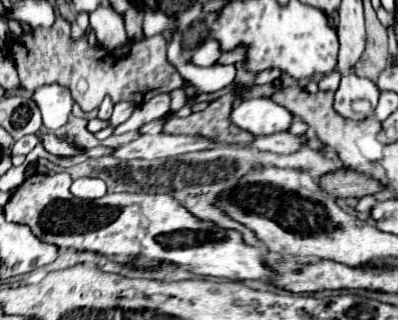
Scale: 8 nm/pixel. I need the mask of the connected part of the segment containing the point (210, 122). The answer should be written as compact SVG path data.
M222 93L204 111L192 113L186 119L180 119L174 115L162 125L162 133L200 135L212 141L222 141L222 143L252 143L252 139L256 137L248 131L238 129L228 119L234 99L236 99L234 93Z

